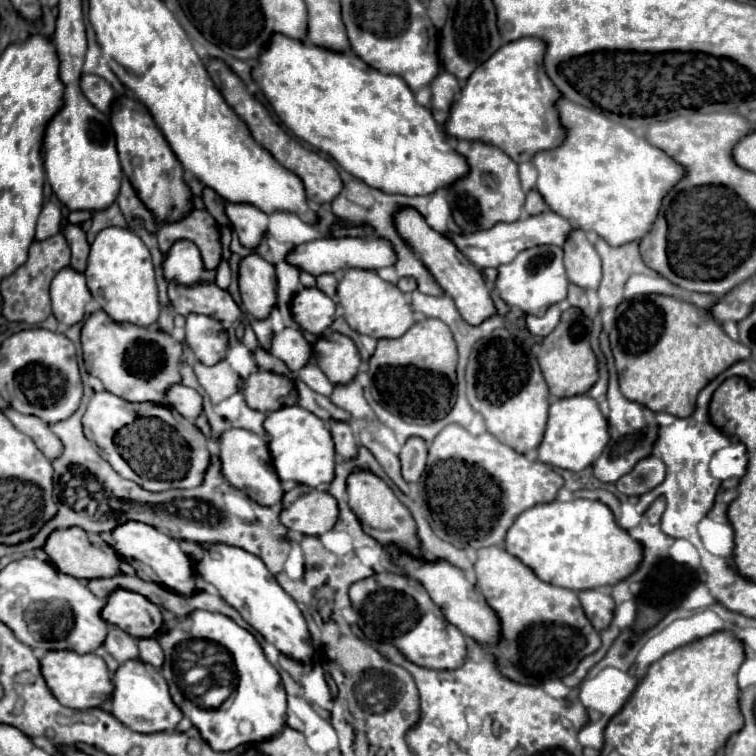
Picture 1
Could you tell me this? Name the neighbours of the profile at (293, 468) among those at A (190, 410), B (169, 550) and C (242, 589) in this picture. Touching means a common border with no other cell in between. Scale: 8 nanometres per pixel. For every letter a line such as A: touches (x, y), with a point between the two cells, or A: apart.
A: apart
B: apart
C: apart

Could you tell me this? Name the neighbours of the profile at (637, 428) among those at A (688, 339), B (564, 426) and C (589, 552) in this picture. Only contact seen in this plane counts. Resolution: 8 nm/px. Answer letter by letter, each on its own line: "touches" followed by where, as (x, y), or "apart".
A: touches (618, 381)
B: touches (607, 442)
C: apart

